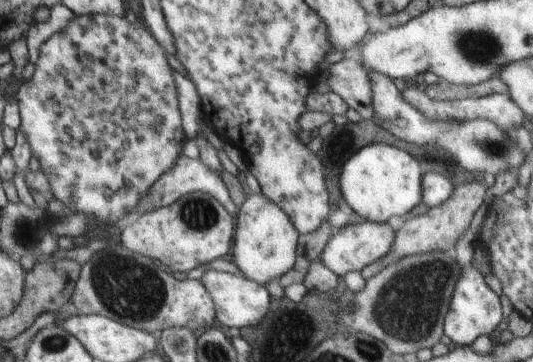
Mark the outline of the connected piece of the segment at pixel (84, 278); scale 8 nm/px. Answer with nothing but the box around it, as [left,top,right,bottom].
[70,243,216,334]

